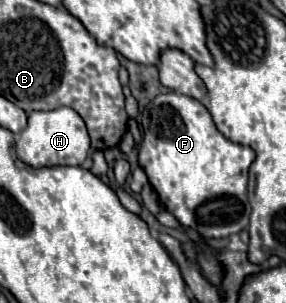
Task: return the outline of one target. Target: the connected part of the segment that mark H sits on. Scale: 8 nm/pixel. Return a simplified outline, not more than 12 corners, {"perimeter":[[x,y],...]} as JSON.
{"perimeter":[[70,107],[34,111],[18,135],[32,167],[82,165],[91,150]]}

